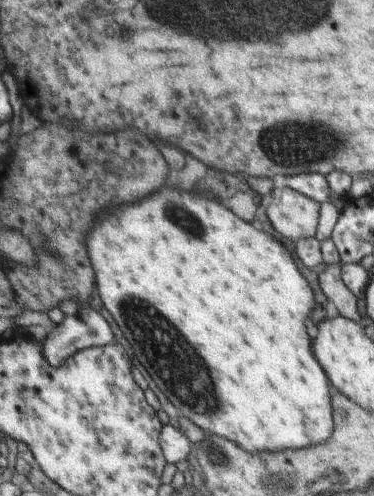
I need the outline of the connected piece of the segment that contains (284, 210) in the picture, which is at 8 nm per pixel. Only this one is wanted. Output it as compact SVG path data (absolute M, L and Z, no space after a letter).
M280 181L268 195L266 212L273 228L292 241L315 237L321 205Z

